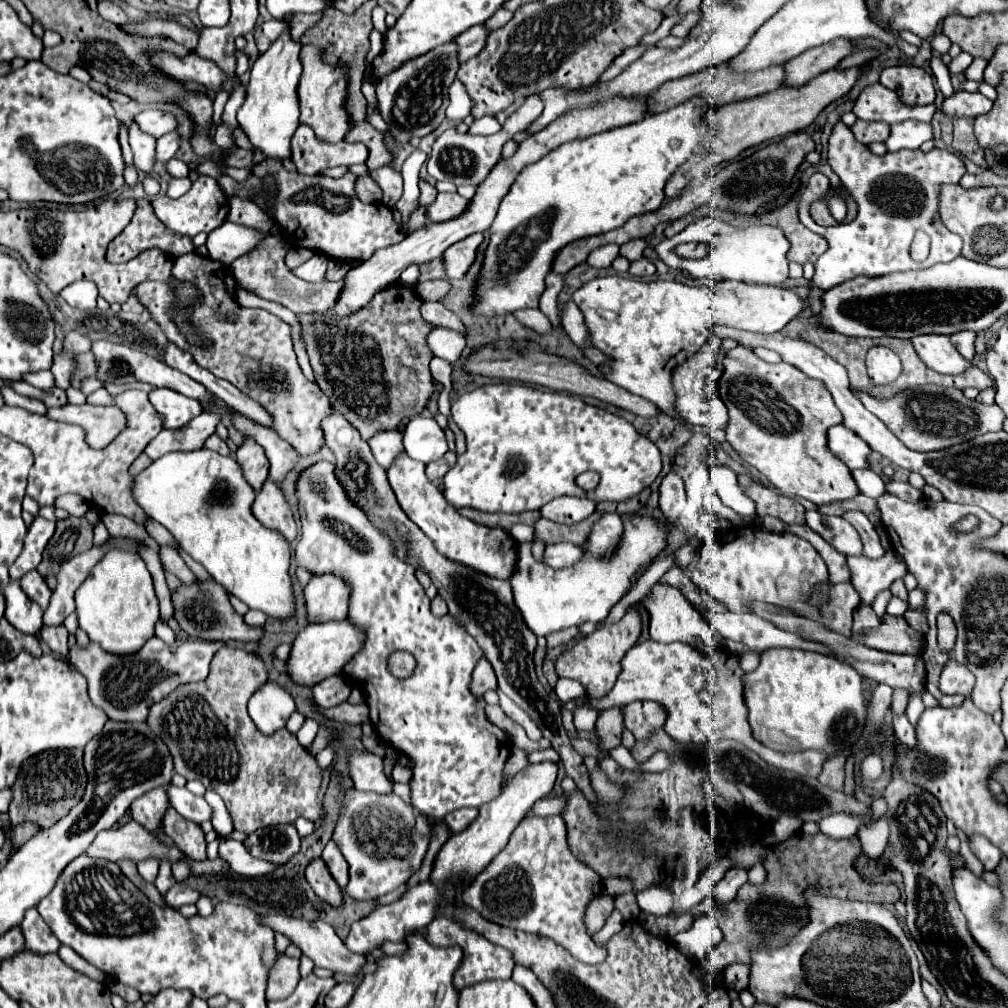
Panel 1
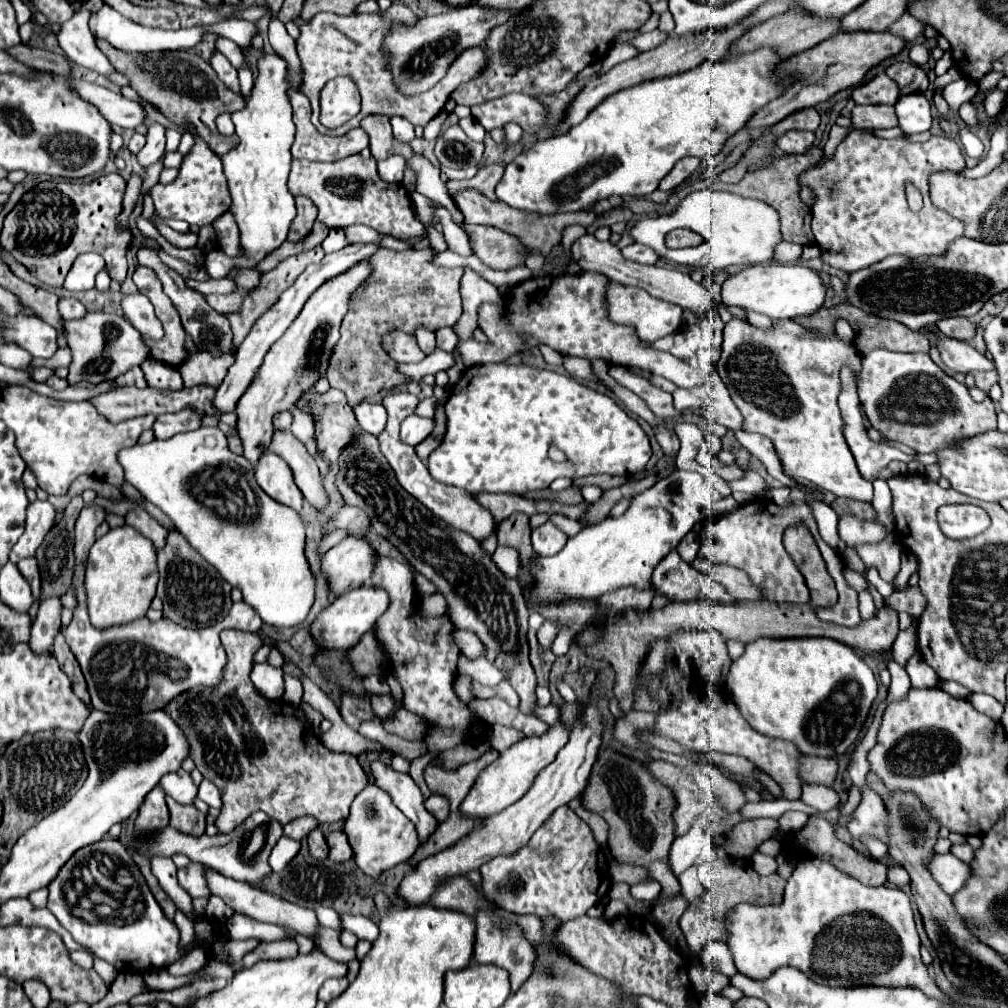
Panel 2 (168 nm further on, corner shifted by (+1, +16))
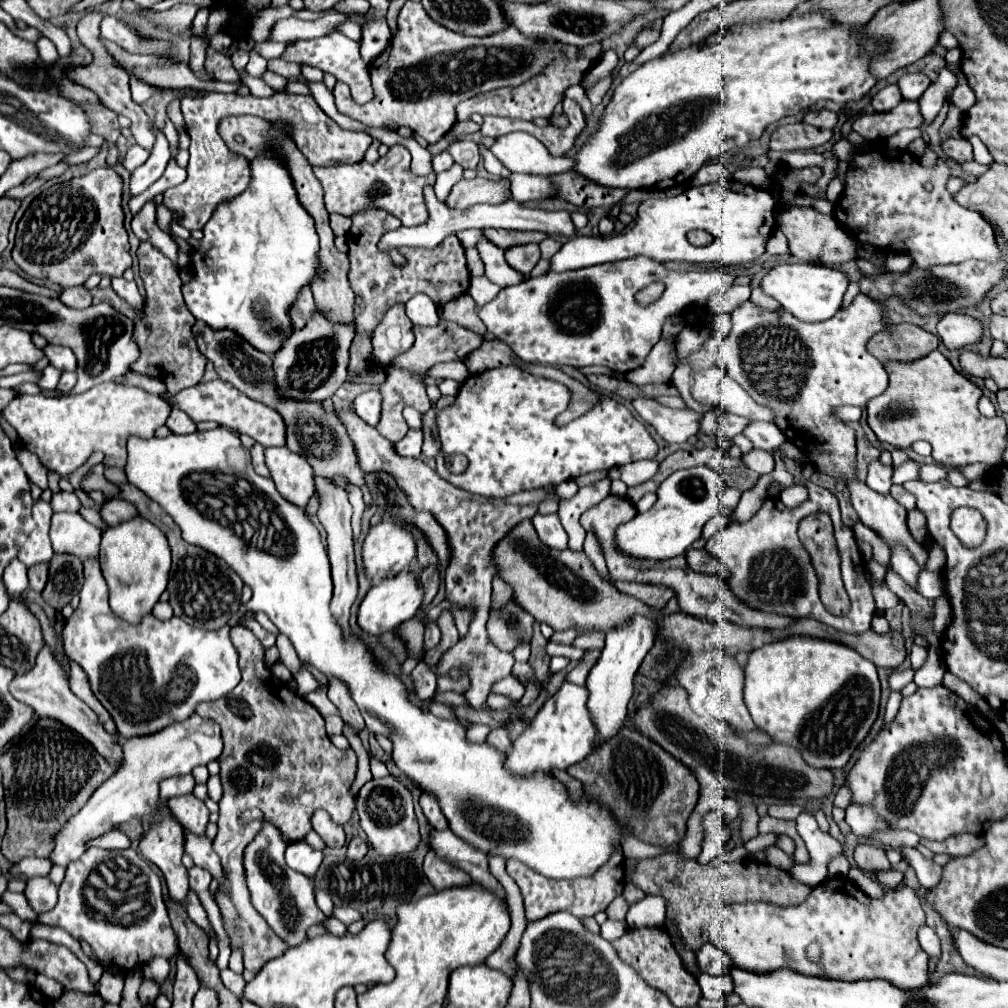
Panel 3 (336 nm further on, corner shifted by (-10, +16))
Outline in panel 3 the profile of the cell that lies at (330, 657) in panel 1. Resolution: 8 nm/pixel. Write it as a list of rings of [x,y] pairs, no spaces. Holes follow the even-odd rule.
[[[402,572],[400,576],[392,576],[388,580],[376,582],[368,590],[368,594],[364,596],[364,600],[358,606],[358,622],[356,624],[362,632],[380,636],[388,630],[400,626],[402,622],[410,620],[416,614],[420,602],[422,602],[422,590],[416,584],[416,574],[414,572]]]

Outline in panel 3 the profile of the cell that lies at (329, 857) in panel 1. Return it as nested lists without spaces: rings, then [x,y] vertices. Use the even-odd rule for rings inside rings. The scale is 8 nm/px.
[[[352,838],[352,840],[348,842],[348,852],[346,852],[346,856],[348,856],[350,860],[360,860],[366,852],[368,852],[368,846],[366,846],[360,838]]]

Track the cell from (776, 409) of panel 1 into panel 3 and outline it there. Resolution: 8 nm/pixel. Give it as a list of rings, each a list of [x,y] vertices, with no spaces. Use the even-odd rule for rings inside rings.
[[[858,294],[854,298],[854,302],[846,310],[838,310],[836,316],[832,316],[824,322],[808,324],[808,322],[794,318],[786,310],[768,312],[768,310],[760,310],[752,302],[744,302],[740,308],[736,308],[732,312],[732,324],[734,324],[732,332],[724,340],[724,344],[720,346],[720,352],[718,352],[718,362],[726,368],[728,376],[732,380],[736,380],[758,404],[772,408],[774,424],[784,432],[788,442],[792,442],[802,452],[806,452],[806,456],[814,462],[814,468],[818,472],[824,472],[832,478],[844,480],[848,484],[852,506],[866,526],[876,530],[886,540],[886,544],[902,542],[912,552],[912,556],[918,560],[920,568],[924,568],[928,554],[926,554],[924,546],[918,544],[910,536],[910,532],[906,528],[906,510],[890,494],[878,496],[878,492],[872,492],[872,488],[868,488],[866,482],[858,480],[858,474],[856,474],[856,432],[854,432],[854,428],[850,428],[846,422],[842,422],[836,416],[836,410],[846,404],[848,406],[866,406],[866,402],[872,396],[882,394],[888,386],[888,376],[886,376],[882,364],[878,364],[878,360],[866,350],[868,340],[876,332],[884,330],[884,326],[888,324],[884,308],[878,302],[870,300],[868,296]]]

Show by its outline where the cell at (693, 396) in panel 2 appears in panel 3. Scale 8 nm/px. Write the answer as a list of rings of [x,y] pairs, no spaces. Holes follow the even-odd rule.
[[[750,422],[744,428],[744,436],[754,444],[754,448],[762,448],[766,452],[774,452],[786,440],[776,424],[770,422]]]

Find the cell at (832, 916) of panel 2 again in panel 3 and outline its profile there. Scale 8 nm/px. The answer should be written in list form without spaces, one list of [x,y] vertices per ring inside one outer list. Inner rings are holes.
[[[838,876],[814,886],[808,900],[798,906],[780,908],[764,902],[724,906],[712,942],[734,960],[734,966],[750,972],[788,966],[808,976],[848,982],[882,978],[898,988],[916,990],[930,984],[930,956],[918,942],[918,928],[924,924],[926,914],[914,888],[898,886],[886,890],[882,898],[872,898]]]

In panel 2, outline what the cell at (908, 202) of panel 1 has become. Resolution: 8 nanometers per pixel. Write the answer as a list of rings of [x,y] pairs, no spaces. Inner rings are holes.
[[[863,132],[847,134],[847,138],[837,146],[837,152],[829,162],[825,162],[823,166],[813,166],[809,168],[809,172],[801,174],[801,186],[809,186],[817,198],[817,202],[811,208],[813,214],[811,230],[817,240],[817,246],[821,248],[823,262],[845,272],[855,272],[869,268],[891,254],[903,254],[909,258],[945,254],[949,244],[963,236],[963,222],[933,206],[933,202],[929,200],[929,176],[935,170],[963,170],[963,168],[965,160],[961,156],[957,142],[951,138],[931,136],[925,144],[913,144],[905,136],[895,140],[883,140]],[[905,182],[913,182],[915,186],[919,186],[923,194],[921,212],[909,210],[903,188]]]

